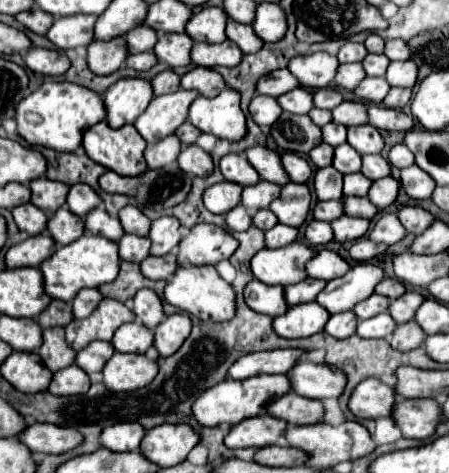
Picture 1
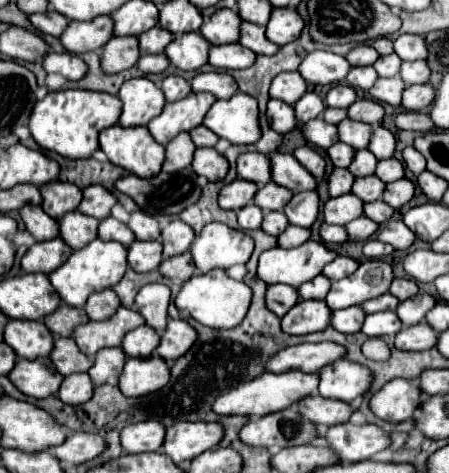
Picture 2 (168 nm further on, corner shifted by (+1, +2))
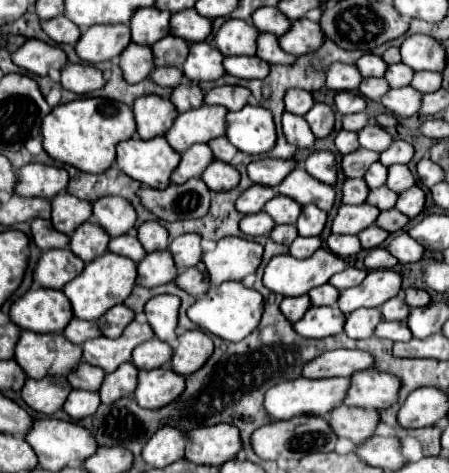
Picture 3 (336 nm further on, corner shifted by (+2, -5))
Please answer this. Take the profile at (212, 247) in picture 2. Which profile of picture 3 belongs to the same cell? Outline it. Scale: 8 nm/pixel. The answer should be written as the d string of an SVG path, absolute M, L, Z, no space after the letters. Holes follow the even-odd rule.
M241 237L219 239L213 251L203 253L209 283L219 285L223 281L241 281L245 275L255 273L261 263L261 255L263 247L255 241Z

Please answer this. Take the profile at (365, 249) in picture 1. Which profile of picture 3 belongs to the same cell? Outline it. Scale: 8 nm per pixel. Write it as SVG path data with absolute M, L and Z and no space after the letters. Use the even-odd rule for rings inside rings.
M375 247L367 251L367 257L365 257L367 269L391 269L395 265L397 265L397 259L385 247Z

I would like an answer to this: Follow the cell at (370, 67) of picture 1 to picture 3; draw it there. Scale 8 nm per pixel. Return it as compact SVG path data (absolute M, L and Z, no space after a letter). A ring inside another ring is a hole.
M395 63L395 65L389 65L387 71L385 71L385 79L389 83L389 87L405 87L411 83L413 79L413 69L405 67L403 63Z

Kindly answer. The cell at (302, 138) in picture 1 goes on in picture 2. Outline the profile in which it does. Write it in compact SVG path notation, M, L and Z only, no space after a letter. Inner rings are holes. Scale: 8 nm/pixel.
M314 118L314 120L306 122L306 124L302 124L302 128L304 128L306 138L310 142L314 142L316 146L324 148L324 150L338 142L338 126L336 124L328 124L322 118Z

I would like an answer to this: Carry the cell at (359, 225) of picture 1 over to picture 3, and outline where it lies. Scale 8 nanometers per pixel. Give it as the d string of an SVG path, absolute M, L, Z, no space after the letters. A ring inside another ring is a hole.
M371 225L369 229L361 231L357 237L359 237L363 249L375 249L375 247L379 247L379 245L383 245L387 241L389 233L383 231L383 229L379 229L379 227L375 227L375 225Z

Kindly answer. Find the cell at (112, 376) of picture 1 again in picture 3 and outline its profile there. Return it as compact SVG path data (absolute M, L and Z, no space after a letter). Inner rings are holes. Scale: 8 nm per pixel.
M169 367L139 371L135 401L143 409L159 409L181 395L185 377L173 373Z

